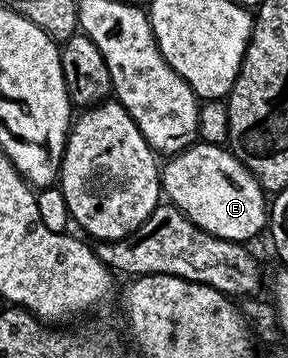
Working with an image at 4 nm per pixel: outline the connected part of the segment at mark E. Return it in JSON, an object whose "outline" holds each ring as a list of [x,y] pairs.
{"outline":[[[195,142],[190,147],[177,152],[161,165],[160,183],[165,199],[178,207],[196,226],[210,235],[220,239],[250,242],[258,231],[265,229],[268,224],[268,196],[258,177],[253,176],[244,165],[234,157],[233,152],[221,144],[203,144]]]}

